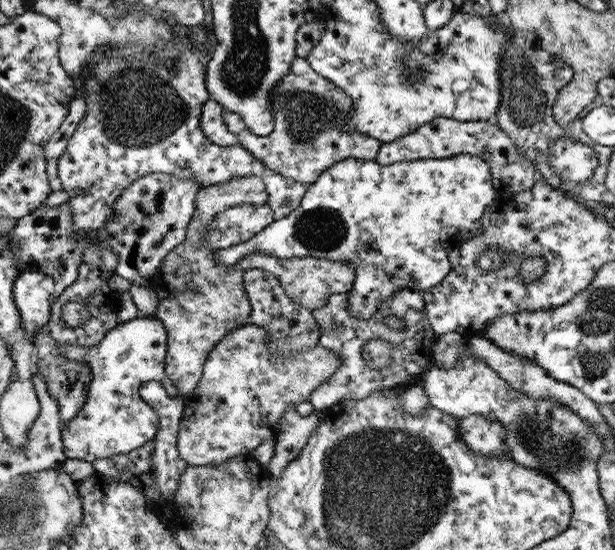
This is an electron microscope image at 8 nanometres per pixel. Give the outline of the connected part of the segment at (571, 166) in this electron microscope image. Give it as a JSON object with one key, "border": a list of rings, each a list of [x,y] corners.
{"border":[[[559,136],[549,147],[549,165],[557,177],[585,185],[599,166],[597,151],[573,137]]]}

